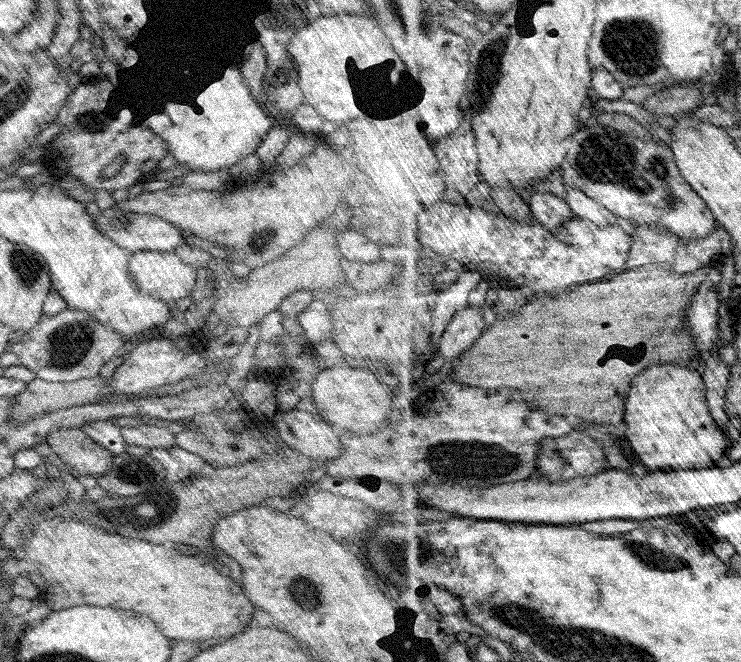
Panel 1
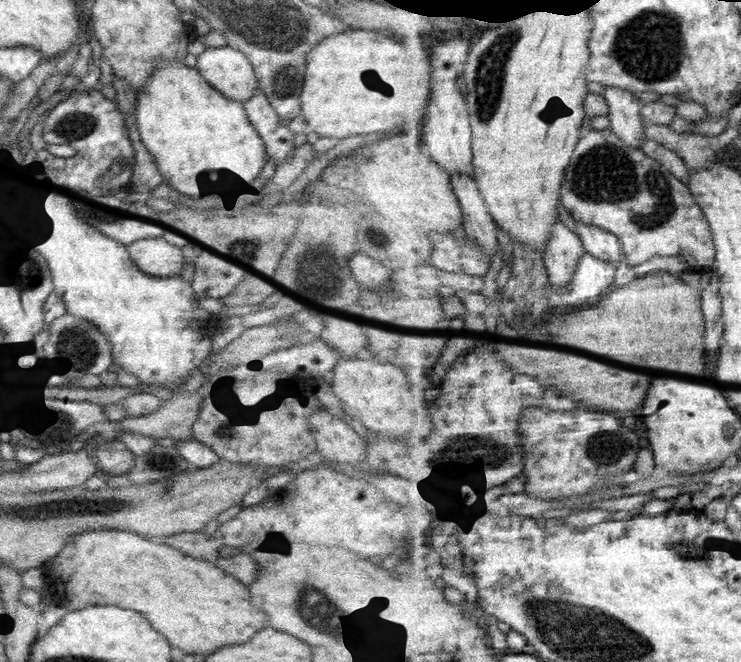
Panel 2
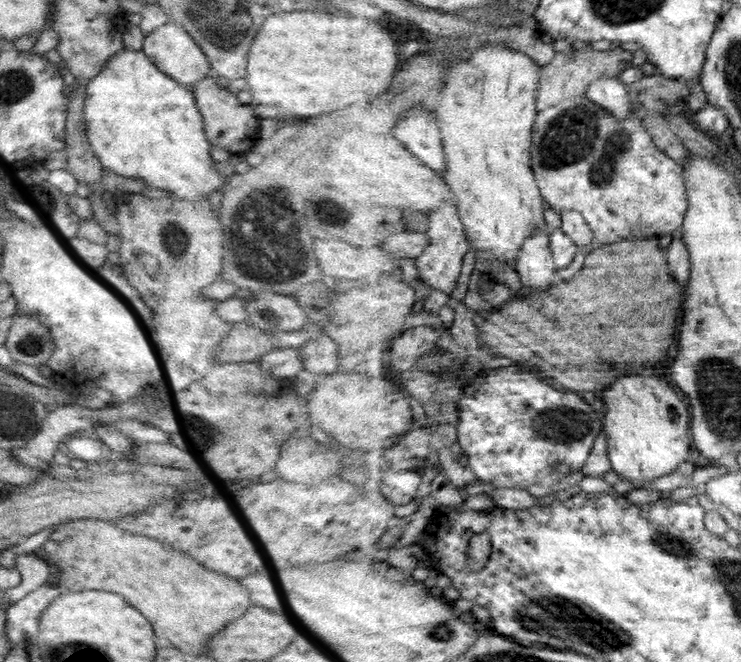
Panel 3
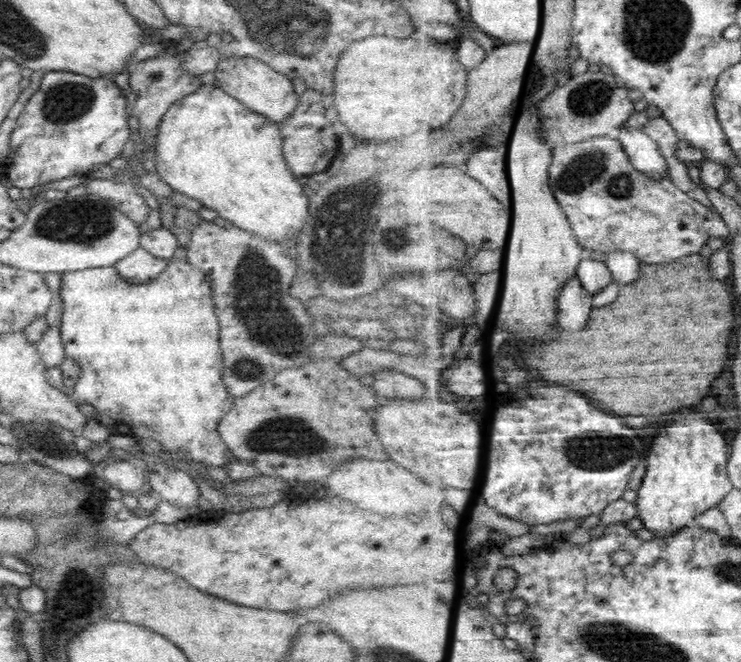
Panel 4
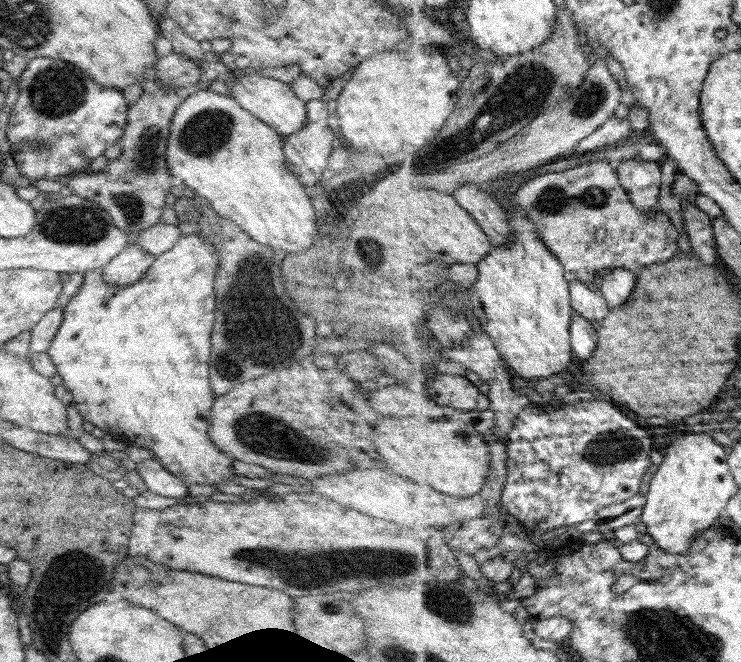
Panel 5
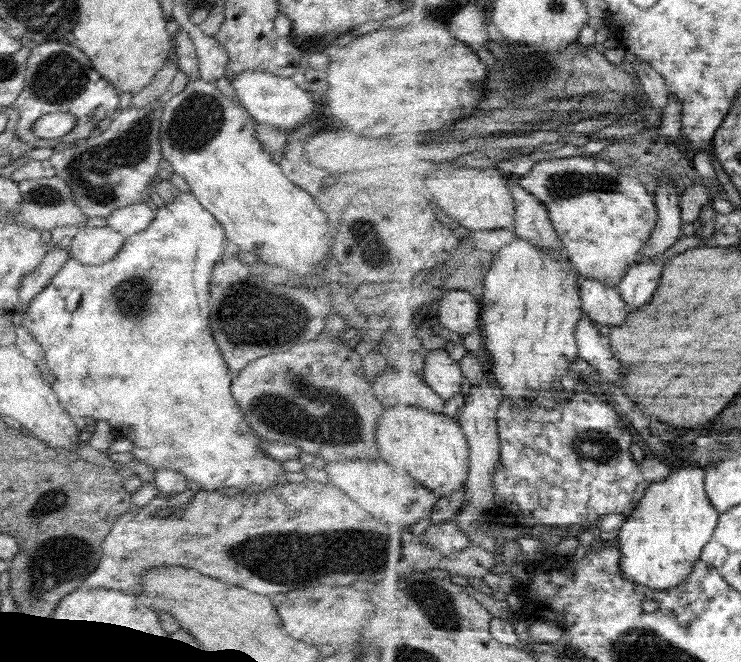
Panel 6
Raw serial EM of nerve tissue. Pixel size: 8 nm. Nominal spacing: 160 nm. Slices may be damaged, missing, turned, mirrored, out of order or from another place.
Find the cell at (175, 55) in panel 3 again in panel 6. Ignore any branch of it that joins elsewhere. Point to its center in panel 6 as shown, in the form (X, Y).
(278, 102)

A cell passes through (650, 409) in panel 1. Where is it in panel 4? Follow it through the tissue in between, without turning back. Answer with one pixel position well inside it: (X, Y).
(688, 461)

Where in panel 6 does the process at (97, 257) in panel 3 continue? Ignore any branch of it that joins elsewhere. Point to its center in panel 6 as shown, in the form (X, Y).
(90, 245)

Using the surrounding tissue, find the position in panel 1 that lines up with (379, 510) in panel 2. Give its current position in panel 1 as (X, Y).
(374, 517)

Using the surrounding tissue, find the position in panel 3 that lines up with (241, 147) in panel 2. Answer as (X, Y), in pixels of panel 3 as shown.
(180, 118)

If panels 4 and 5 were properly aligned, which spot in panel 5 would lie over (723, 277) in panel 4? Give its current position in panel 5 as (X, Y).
(706, 287)

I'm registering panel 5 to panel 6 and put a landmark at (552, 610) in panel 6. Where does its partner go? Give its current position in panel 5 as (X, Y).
(580, 600)

